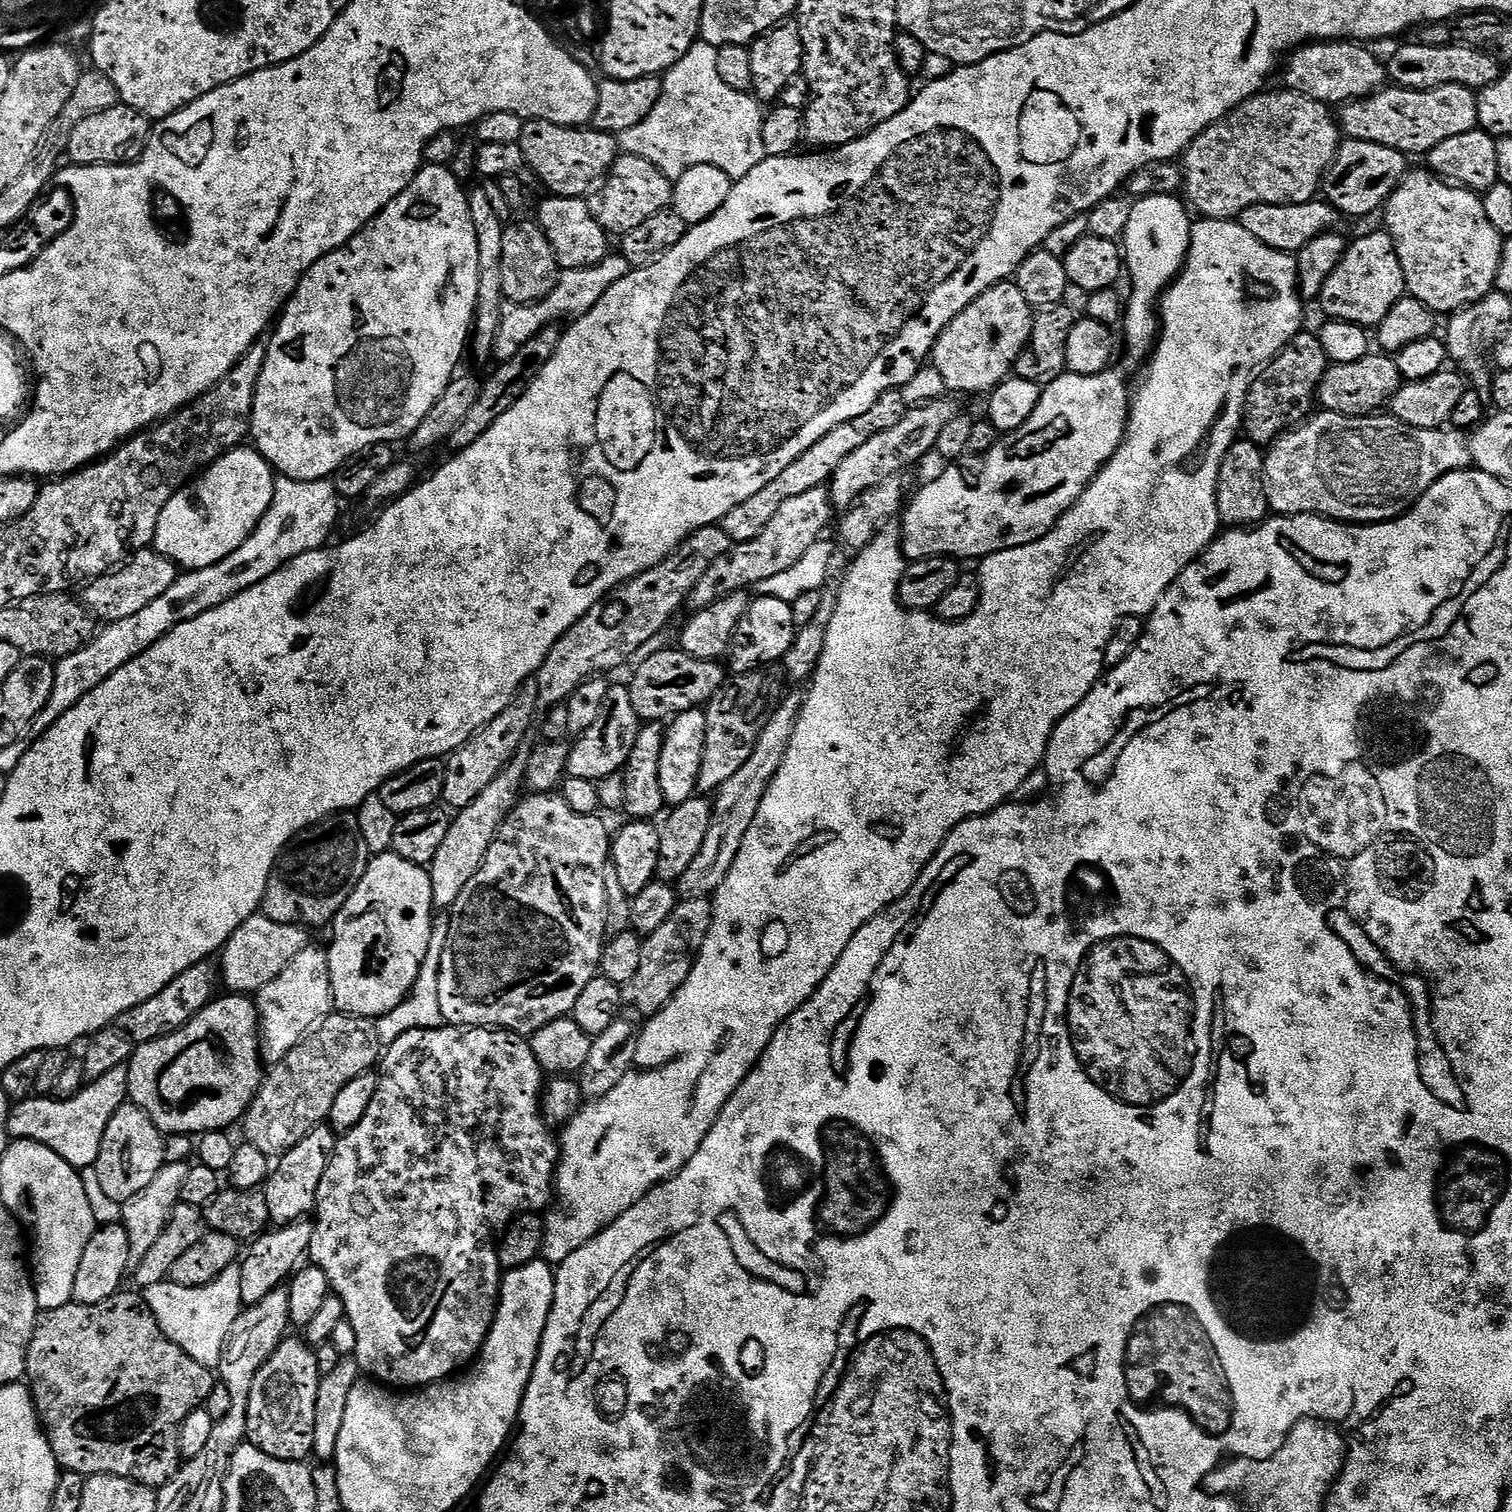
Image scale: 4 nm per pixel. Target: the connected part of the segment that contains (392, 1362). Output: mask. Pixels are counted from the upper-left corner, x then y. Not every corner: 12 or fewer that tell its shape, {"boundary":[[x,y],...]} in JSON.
{"boundary":[[523,1035],[387,1045],[307,1255],[369,1377],[467,1369],[561,1145]]}

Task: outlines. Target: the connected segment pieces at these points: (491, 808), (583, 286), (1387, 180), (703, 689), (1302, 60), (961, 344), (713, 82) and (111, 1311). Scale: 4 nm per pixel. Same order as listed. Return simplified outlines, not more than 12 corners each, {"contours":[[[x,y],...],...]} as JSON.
{"contours":[[[521,750],[453,815],[430,865],[432,901],[452,907],[522,799]],[[624,255],[563,269],[533,304],[505,303],[503,359],[562,316],[584,316],[628,276]],[[1345,139],[1324,173],[1327,203],[1379,213],[1410,171],[1409,157]],[[672,646],[627,685],[641,721],[707,705],[723,663]],[[1355,40],[1309,42],[1283,83],[1329,106],[1385,87],[1390,72]],[[1015,283],[988,288],[930,357],[956,392],[991,393],[1032,337]],[[697,42],[622,148],[673,178],[766,158],[765,109]],[[139,1291],[44,1312],[61,1469],[159,1490],[218,1380]]]}

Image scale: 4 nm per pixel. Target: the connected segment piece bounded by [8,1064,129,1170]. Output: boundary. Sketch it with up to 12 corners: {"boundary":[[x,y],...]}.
{"boundary":[[128,1065],[75,1096],[13,1103],[12,1140],[91,1169],[128,1099]]}

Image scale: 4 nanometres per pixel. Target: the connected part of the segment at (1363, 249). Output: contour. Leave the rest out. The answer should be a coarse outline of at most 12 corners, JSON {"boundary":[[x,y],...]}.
{"boundary":[[1387,230],[1352,240],[1318,304],[1378,326],[1406,295]]}

